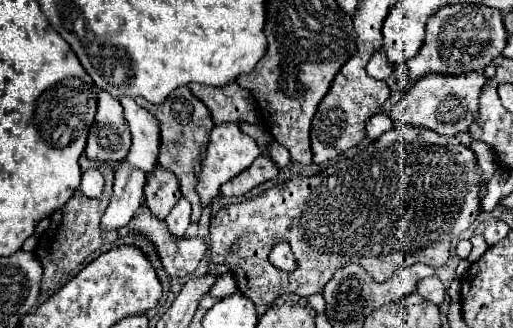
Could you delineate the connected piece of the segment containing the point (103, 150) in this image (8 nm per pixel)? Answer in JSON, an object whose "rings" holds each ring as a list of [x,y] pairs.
{"rings":[[[100,91],[98,95],[98,111],[94,125],[90,127],[86,157],[100,163],[122,161],[130,149],[130,131],[126,125],[126,117],[118,99],[114,99],[108,91]]]}

